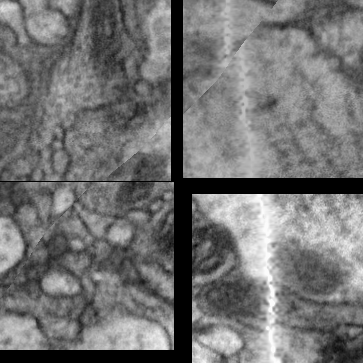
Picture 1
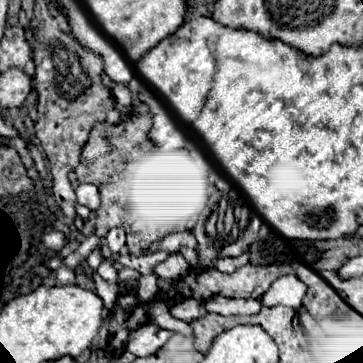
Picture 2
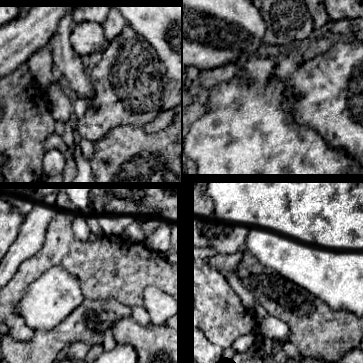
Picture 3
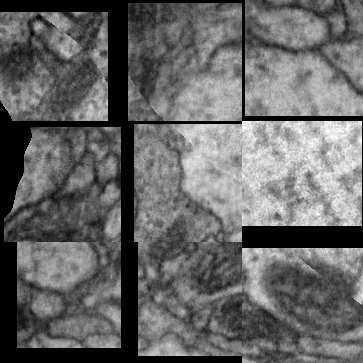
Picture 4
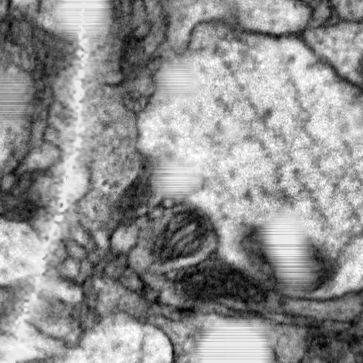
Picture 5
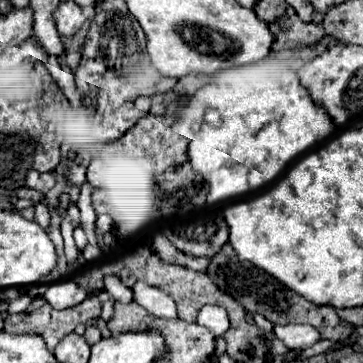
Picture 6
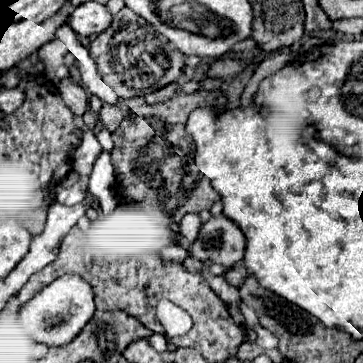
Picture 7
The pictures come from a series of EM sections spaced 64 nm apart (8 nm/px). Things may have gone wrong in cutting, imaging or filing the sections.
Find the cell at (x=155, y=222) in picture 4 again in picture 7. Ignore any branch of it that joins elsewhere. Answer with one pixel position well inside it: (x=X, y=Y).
(x=164, y=160)

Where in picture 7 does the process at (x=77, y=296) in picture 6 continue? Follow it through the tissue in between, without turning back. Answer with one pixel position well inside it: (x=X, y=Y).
(x=55, y=315)

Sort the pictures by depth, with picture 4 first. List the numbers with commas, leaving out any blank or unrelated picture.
4, 5, 1, 2, 6, 3, 7

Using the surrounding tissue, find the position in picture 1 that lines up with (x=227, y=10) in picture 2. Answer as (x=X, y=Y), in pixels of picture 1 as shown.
(x=325, y=37)

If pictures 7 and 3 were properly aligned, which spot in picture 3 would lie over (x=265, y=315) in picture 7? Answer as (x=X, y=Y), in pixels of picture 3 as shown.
(x=271, y=299)

